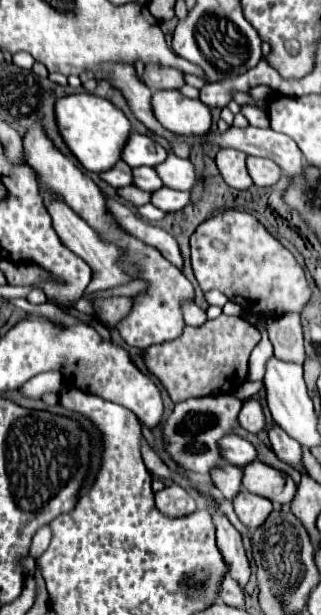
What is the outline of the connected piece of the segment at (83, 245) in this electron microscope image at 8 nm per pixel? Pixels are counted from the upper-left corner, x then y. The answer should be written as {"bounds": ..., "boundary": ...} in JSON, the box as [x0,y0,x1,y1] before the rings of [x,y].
{"bounds":[41,188,131,294],"boundary":[[[41,188],[41,194],[43,194],[43,198],[45,198],[45,206],[47,206],[47,210],[49,210],[51,218],[53,218],[53,228],[55,228],[55,232],[59,234],[61,242],[63,242],[71,252],[75,252],[77,256],[81,256],[81,258],[91,266],[91,270],[93,270],[93,278],[91,278],[91,282],[89,282],[89,286],[87,286],[87,294],[93,294],[93,292],[97,292],[97,290],[107,290],[107,288],[113,288],[113,286],[131,282],[131,278],[117,266],[117,260],[115,260],[115,258],[121,258],[121,256],[123,256],[123,250],[121,250],[121,248],[103,242],[103,240],[97,236],[97,232],[93,232],[93,228],[91,228],[85,220],[81,220],[81,218],[79,218],[71,208],[67,208],[61,200],[53,198],[51,192],[47,192],[45,188]]]}

